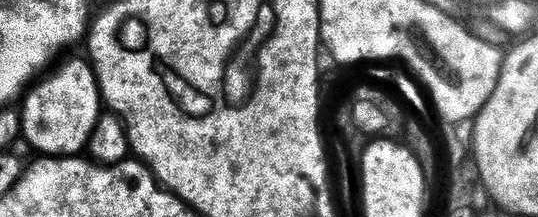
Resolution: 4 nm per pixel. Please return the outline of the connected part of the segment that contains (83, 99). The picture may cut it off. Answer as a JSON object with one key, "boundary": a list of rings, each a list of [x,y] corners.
{"boundary":[[[87,60],[68,61],[57,73],[51,73],[39,83],[33,84],[30,92],[23,98],[22,136],[40,155],[66,157],[83,154],[96,126],[96,120],[102,115],[102,98],[100,85],[96,81],[96,70]]]}

